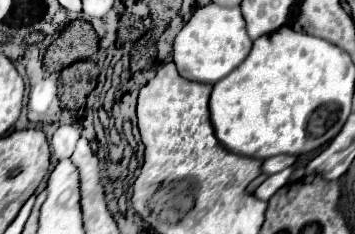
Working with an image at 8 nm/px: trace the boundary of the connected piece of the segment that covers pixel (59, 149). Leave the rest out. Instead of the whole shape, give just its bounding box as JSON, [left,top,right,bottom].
[51,126,79,160]

